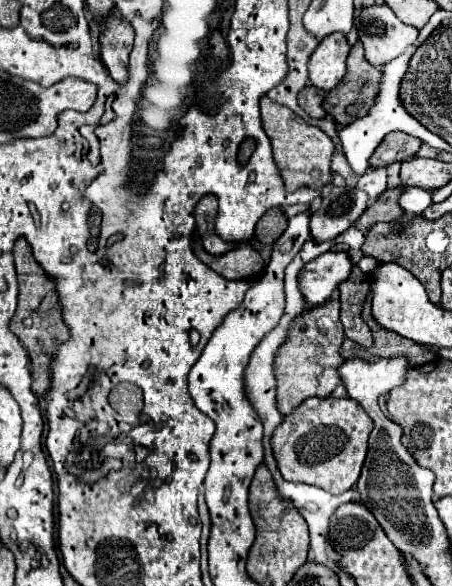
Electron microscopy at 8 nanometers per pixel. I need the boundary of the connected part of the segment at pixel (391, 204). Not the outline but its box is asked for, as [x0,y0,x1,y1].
[355,185,407,229]

